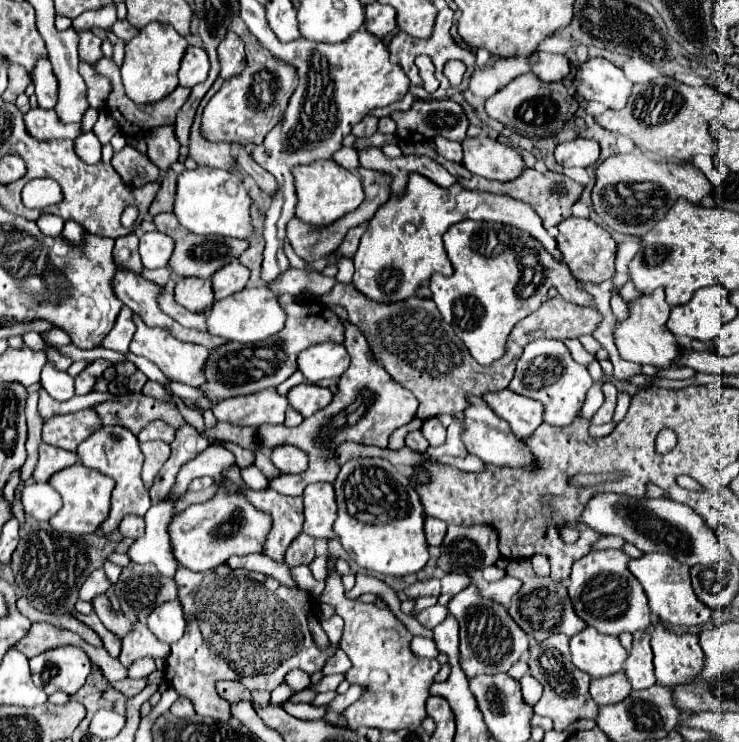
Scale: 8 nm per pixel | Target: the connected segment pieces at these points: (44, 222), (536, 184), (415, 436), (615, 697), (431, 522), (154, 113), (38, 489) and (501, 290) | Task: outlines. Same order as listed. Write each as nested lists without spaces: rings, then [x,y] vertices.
[[[42,214],[38,220],[36,220],[38,228],[44,232],[44,234],[50,234],[50,236],[58,236],[62,232],[62,226],[64,226],[64,220],[60,216],[54,216],[54,214]]]
[[[420,142],[420,144],[408,144],[404,148],[404,154],[422,154],[422,156],[428,156],[436,162],[440,162],[448,172],[452,172],[452,176],[458,180],[458,184],[462,184],[462,188],[466,190],[480,190],[480,192],[494,192],[494,194],[504,194],[504,196],[510,196],[510,198],[516,198],[516,200],[522,200],[526,204],[530,204],[534,208],[534,212],[542,218],[542,224],[544,228],[554,228],[558,226],[562,220],[566,220],[570,214],[572,214],[572,206],[574,202],[580,198],[584,186],[576,184],[574,180],[570,180],[568,176],[564,174],[558,174],[558,172],[538,172],[534,168],[526,168],[516,180],[512,182],[490,182],[482,176],[474,176],[464,164],[456,164],[456,162],[450,162],[446,160],[444,156],[440,156],[428,142]]]
[[[418,430],[418,432],[410,432],[410,434],[406,436],[406,446],[408,446],[410,450],[414,450],[414,452],[424,454],[430,444],[428,444],[428,440],[422,436],[422,432]]]
[[[616,672],[612,676],[594,678],[590,684],[590,696],[598,706],[606,704],[618,704],[632,692],[630,682],[626,680],[624,672]]]
[[[426,518],[426,524],[424,524],[424,532],[426,532],[426,538],[428,538],[428,544],[432,546],[440,546],[444,534],[446,534],[446,524],[438,518]]]
[[[102,58],[102,60],[98,60],[98,64],[94,66],[94,70],[110,80],[110,84],[112,84],[112,92],[110,92],[110,96],[108,96],[108,100],[106,100],[106,108],[108,108],[108,112],[114,116],[114,120],[118,122],[118,128],[120,128],[128,138],[138,136],[142,130],[150,130],[150,128],[156,128],[156,126],[174,124],[178,110],[182,108],[182,104],[184,104],[184,102],[188,100],[188,96],[190,96],[190,88],[182,88],[182,86],[178,86],[178,88],[176,88],[166,100],[160,100],[158,104],[138,106],[138,104],[134,104],[134,102],[130,102],[130,100],[126,98],[124,88],[122,88],[122,80],[120,80],[120,68],[114,64],[112,58]]]
[[[34,482],[22,488],[22,504],[28,516],[36,520],[50,520],[60,510],[62,500],[50,484]]]
[[[462,220],[446,230],[444,246],[454,274],[436,274],[430,278],[432,300],[442,318],[466,344],[472,358],[482,366],[490,366],[504,356],[506,340],[516,322],[532,314],[548,298],[552,286],[558,288],[564,300],[596,308],[594,298],[584,288],[578,288],[580,284],[570,276],[566,264],[558,264],[534,238],[518,228],[496,222]]]

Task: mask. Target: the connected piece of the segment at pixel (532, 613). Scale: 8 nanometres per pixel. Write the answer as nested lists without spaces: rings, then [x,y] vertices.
[[[506,568],[508,576],[514,576],[524,582],[522,590],[512,596],[510,602],[510,616],[516,620],[516,624],[536,640],[546,640],[546,636],[552,634],[566,634],[574,636],[586,628],[586,622],[576,616],[572,602],[568,598],[566,586],[562,582],[556,582],[552,578],[536,578],[532,568]]]

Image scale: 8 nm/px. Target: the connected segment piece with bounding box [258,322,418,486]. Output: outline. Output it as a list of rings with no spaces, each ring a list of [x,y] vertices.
[[[342,322],[342,324],[346,328],[344,346],[352,362],[350,362],[350,368],[342,374],[338,392],[334,394],[328,408],[322,408],[316,414],[304,418],[302,424],[294,428],[288,428],[284,424],[278,424],[278,426],[264,424],[258,428],[260,442],[266,448],[274,448],[278,444],[294,444],[302,448],[304,452],[308,452],[310,466],[306,470],[306,486],[312,482],[332,482],[336,478],[340,468],[328,458],[332,456],[338,444],[352,440],[352,442],[374,444],[380,448],[386,448],[392,432],[408,424],[414,418],[416,408],[418,408],[416,396],[410,390],[402,388],[398,382],[394,382],[390,374],[370,356],[370,348],[366,344],[366,338],[362,336],[362,330],[350,322]]]

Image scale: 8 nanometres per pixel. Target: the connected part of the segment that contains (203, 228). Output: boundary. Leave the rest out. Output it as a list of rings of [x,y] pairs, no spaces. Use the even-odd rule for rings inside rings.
[[[198,166],[194,170],[184,170],[178,174],[174,214],[182,226],[194,234],[202,236],[230,236],[230,238],[248,238],[252,236],[250,226],[250,198],[242,180],[228,170]]]

